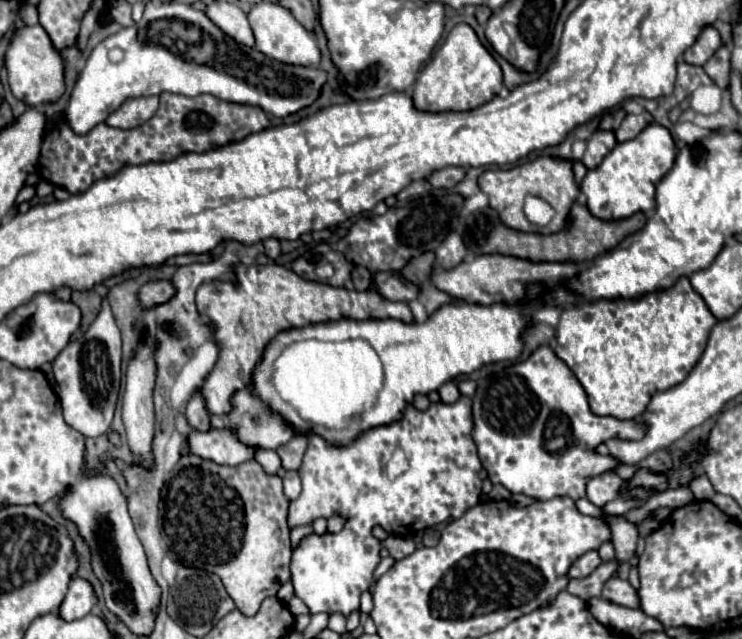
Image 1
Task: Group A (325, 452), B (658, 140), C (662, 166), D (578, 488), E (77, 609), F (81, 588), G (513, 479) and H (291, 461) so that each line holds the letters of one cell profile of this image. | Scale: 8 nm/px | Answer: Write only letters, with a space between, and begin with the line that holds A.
A
B C
D G
E F
H

